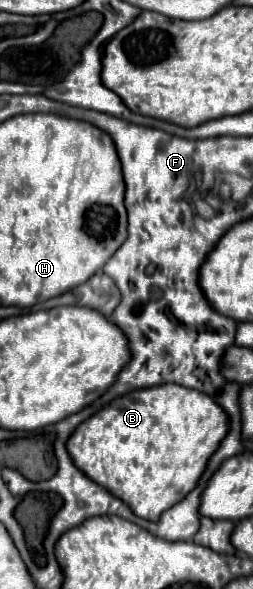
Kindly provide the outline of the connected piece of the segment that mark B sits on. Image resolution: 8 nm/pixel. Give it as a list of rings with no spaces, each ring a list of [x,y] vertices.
[[[162,384],[114,398],[100,412],[76,426],[66,442],[66,448],[74,464],[88,478],[126,502],[136,516],[158,520],[164,510],[180,502],[196,486],[198,476],[202,474],[210,454],[218,448],[226,430],[226,414],[210,396],[198,390],[186,390],[184,386]]]

